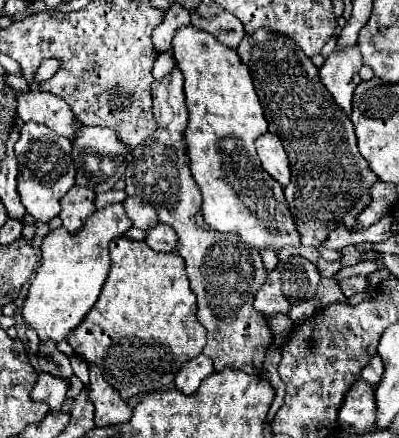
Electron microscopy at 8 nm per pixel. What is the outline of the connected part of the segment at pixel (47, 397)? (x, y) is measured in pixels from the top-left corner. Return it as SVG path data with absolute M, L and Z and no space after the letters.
M38 373L38 381L30 393L32 401L46 403L52 411L58 411L66 399L68 381L60 377L52 377L48 373Z

